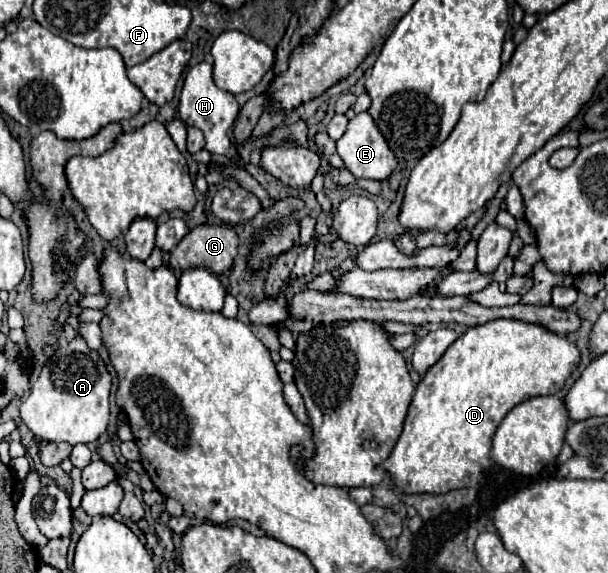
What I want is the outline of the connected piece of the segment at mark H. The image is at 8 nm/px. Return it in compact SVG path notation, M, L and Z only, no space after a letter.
M198 63L188 71L188 75L184 79L182 95L180 95L178 113L180 113L180 119L188 127L196 127L196 129L200 129L204 133L204 137L206 137L204 149L208 153L236 157L236 147L230 143L228 131L230 131L232 123L238 117L238 103L236 103L232 93L222 91L222 89L218 89L214 85L214 81L212 81L212 65L210 63Z

